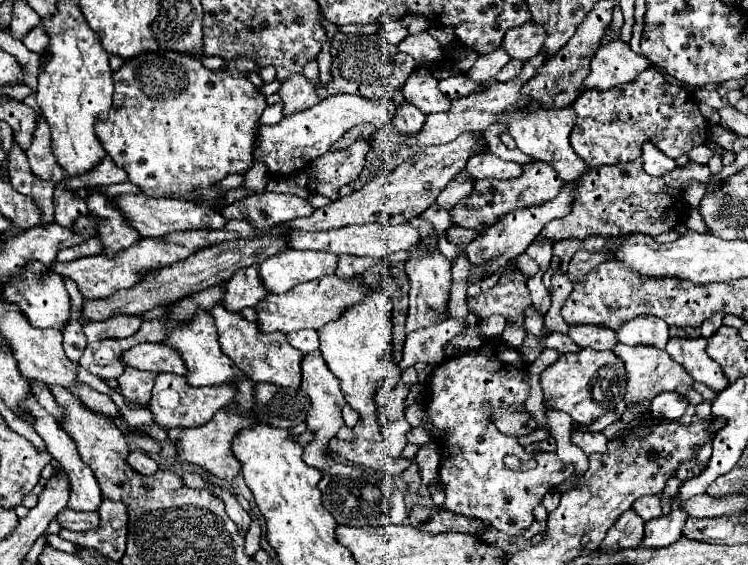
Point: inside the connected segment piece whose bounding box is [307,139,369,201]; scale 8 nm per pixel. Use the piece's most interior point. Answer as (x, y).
(336, 167)

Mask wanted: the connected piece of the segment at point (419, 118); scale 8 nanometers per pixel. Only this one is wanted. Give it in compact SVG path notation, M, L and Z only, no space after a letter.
M405 103L403 107L397 109L395 115L395 127L403 137L413 137L417 135L417 131L421 131L425 123L425 113L421 113L417 107Z

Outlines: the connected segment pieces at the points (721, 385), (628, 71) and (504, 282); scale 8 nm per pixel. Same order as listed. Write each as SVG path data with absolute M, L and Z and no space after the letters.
M671 337L665 351L671 359L685 367L685 371L705 385L709 385L715 393L723 391L727 385L727 377L723 375L721 367L709 359L705 337Z
M621 39L609 41L597 49L597 55L591 59L591 71L581 85L581 93L599 89L605 91L609 87L619 87L633 81L641 71L649 67L649 61L635 53Z
M511 265L499 277L493 289L477 297L467 297L467 305L471 311L477 313L479 319L497 313L503 315L507 321L523 327L523 311L527 305L531 305L525 281L525 275L515 265Z

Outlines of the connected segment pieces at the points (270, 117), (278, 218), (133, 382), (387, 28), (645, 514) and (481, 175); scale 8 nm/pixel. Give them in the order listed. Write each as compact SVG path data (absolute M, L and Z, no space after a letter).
M275 103L275 105L269 105L265 111L263 111L263 117L261 117L261 125L275 125L283 119L283 103Z
M255 193L247 195L225 209L221 209L221 215L225 219L249 219L257 227L273 227L285 221L291 221L295 217L309 217L313 213L313 205L309 199L297 197L297 195L283 195L283 193Z
M125 367L121 379L117 379L125 405L147 407L151 399L151 389L157 373L151 371L133 371L133 367Z
M391 21L391 23L381 25L379 35L381 35L381 39L387 41L388 43L398 45L399 41L402 41L405 37L407 37L407 29L405 29L401 23Z
M643 495L641 499L637 499L637 503L633 503L633 511L637 511L637 515L643 521L655 519L661 515L661 497L659 495Z
M477 153L477 155L473 155L473 159L467 161L465 171L469 171L469 175L475 181L481 181L481 179L513 179L513 177L521 175L521 165L503 161L493 153Z

